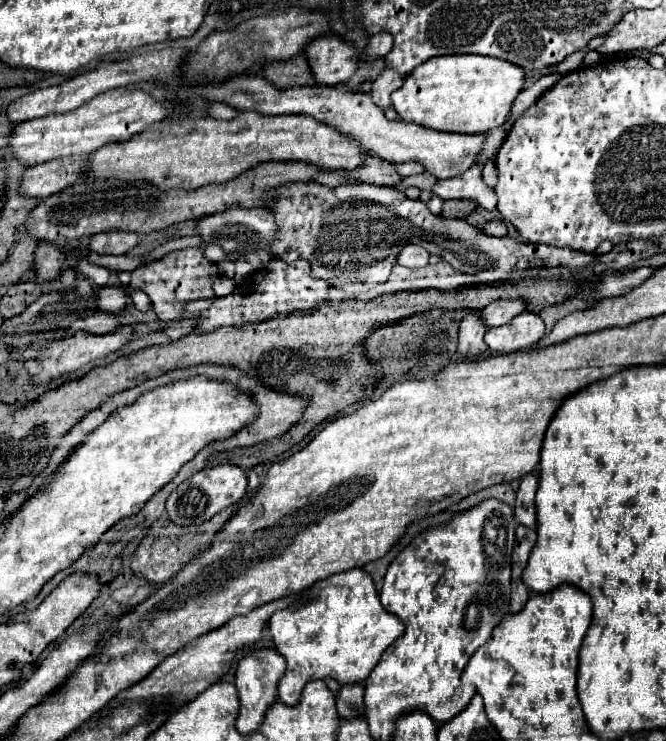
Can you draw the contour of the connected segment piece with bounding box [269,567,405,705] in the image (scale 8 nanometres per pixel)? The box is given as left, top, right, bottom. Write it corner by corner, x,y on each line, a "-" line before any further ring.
355,567
313,583
301,593
301,599
291,603
291,609
273,613
269,631
277,651
287,661
287,669
277,683
279,699
295,705
309,679
333,677
339,683
365,681
383,651
403,635
405,625
397,615
383,611
371,575

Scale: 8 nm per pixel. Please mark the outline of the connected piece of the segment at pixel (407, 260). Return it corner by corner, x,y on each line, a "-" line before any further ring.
409,245
409,247
403,247
403,251
397,257
397,263
411,269
425,267
429,263
429,253
421,245

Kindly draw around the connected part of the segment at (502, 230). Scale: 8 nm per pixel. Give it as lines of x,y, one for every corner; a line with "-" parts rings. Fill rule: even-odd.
499,219
487,221
487,223
485,223
485,227
483,227
483,231
485,231
487,235
493,235
493,237
505,237
505,235
509,235
507,225
505,225
503,221
499,221

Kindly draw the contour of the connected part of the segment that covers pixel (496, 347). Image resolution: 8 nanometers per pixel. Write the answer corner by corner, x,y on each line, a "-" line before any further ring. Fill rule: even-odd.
525,311
517,315
511,323
501,327
491,327
485,333
485,343
491,351
513,353
519,349
533,347
545,335
545,323
537,313

